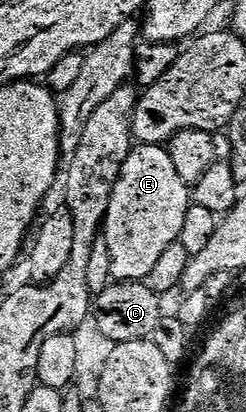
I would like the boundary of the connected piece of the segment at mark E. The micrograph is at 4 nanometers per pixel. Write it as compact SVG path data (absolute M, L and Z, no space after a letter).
M134 145L113 189L109 210L105 213L103 223L103 241L109 249L108 269L116 281L148 279L150 272L158 264L159 258L178 241L177 237L181 238L184 235L184 224L191 211L189 190L191 190L190 183L185 182L183 176L179 176L164 145Z

